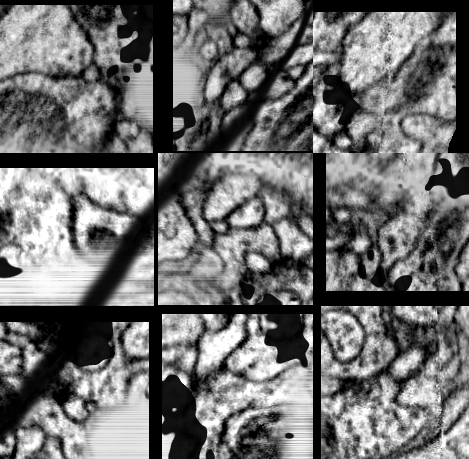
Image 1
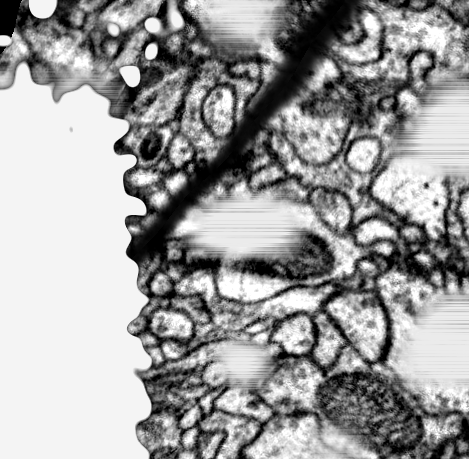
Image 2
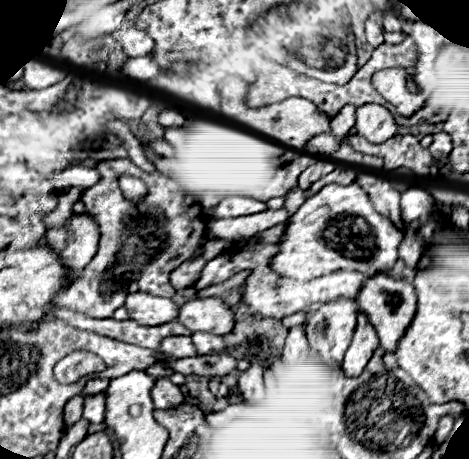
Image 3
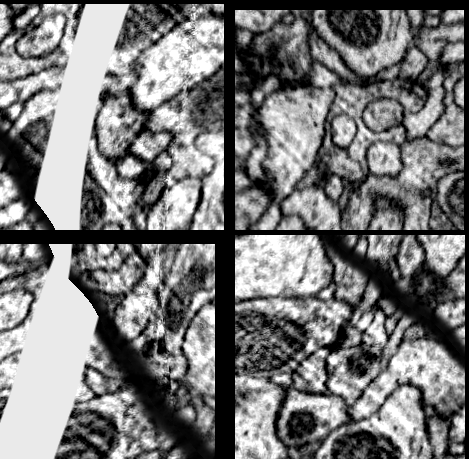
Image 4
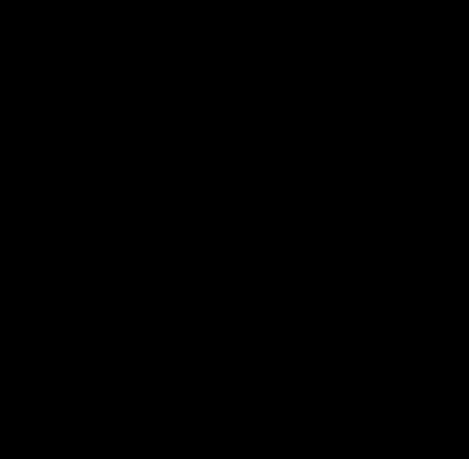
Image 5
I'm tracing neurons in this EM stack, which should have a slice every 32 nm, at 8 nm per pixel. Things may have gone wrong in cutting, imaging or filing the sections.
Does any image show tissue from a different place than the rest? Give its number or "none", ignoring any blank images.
none

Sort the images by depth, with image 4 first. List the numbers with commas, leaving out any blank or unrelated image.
4, 1, 3, 2

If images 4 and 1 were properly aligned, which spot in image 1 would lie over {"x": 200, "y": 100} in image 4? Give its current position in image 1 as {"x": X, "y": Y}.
{"x": 402, "y": 81}

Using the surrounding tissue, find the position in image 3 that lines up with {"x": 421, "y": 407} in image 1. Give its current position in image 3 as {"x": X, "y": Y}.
{"x": 136, "y": 27}

